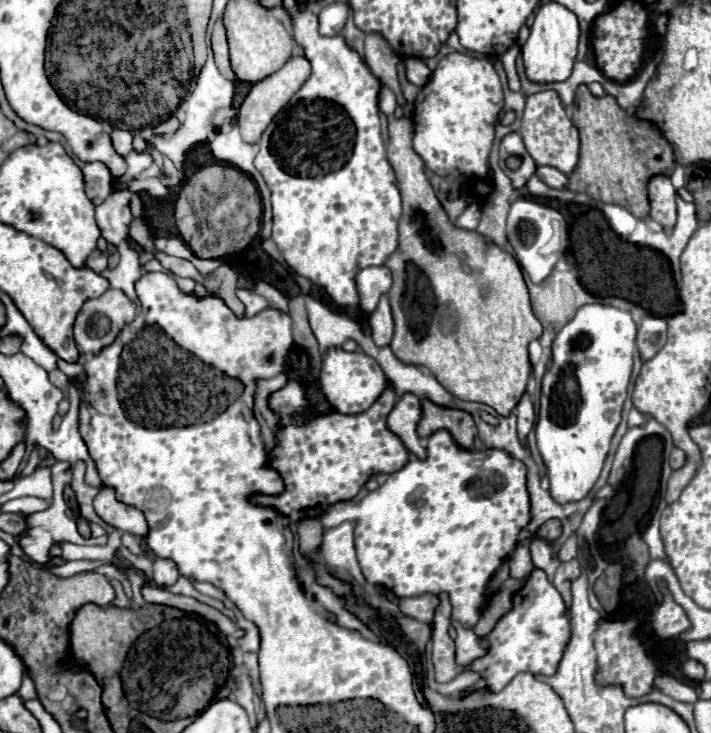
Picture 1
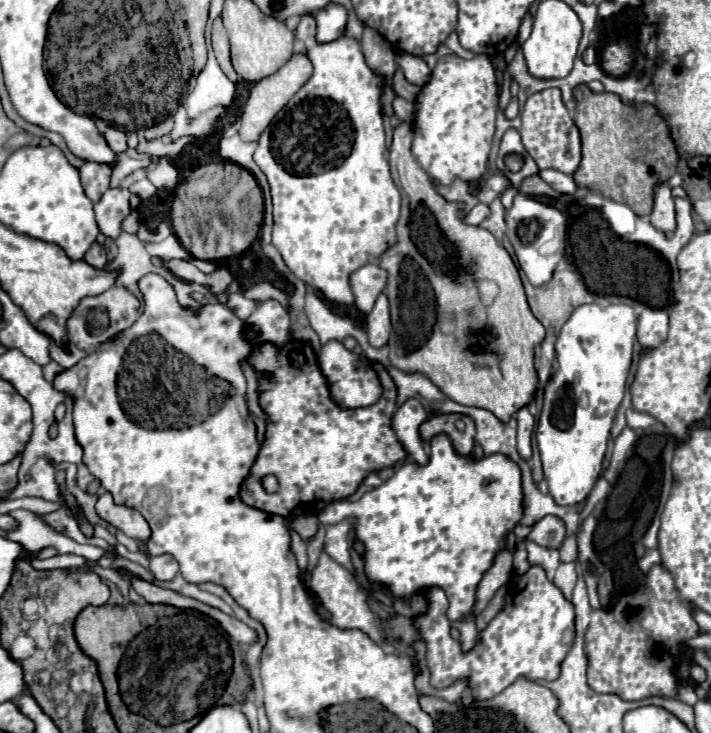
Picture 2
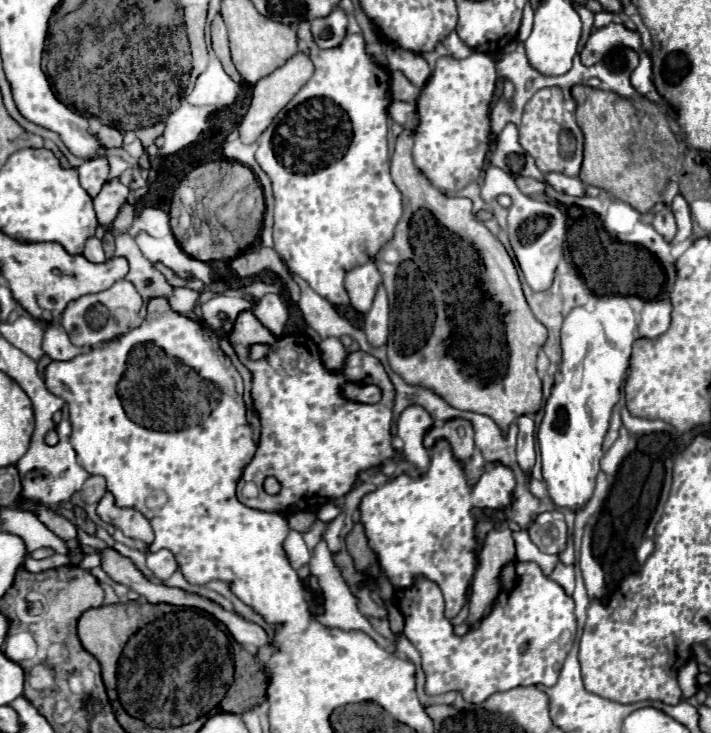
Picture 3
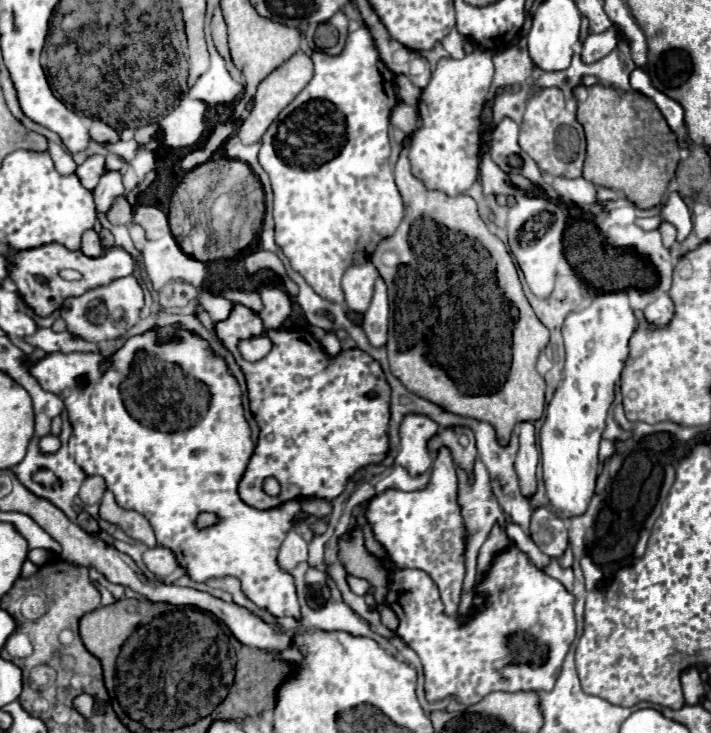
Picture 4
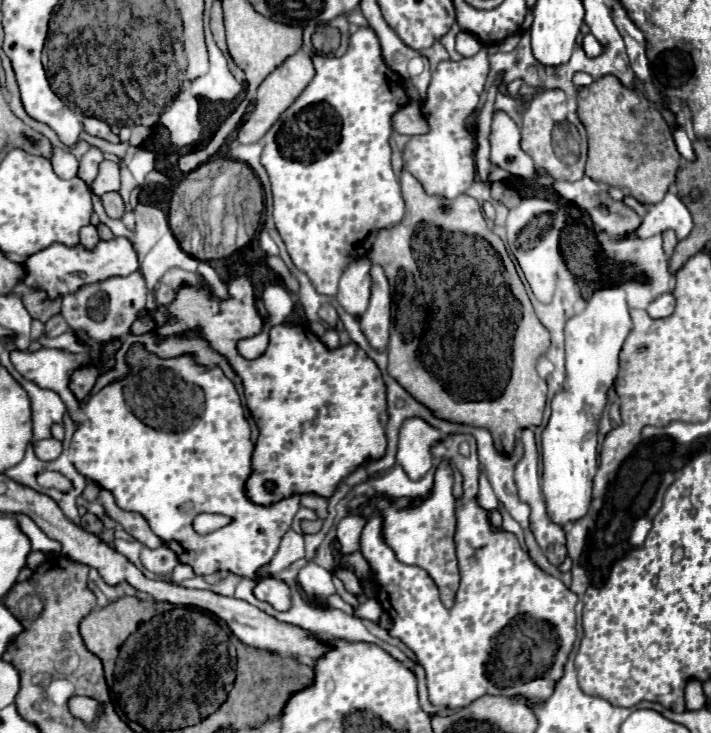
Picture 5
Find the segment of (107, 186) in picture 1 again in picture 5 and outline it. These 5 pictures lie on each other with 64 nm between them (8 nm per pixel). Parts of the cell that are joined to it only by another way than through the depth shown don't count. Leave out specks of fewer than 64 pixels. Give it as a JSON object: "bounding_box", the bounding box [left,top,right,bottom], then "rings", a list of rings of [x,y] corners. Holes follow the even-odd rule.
{"bounding_box":[78,146,104,184],"rings":[[[94,146],[82,156],[78,176],[80,176],[86,184],[92,184],[92,180],[96,178],[96,172],[98,172],[98,164],[100,164],[100,160],[104,160],[104,154],[102,154],[98,148],[94,148]]]}

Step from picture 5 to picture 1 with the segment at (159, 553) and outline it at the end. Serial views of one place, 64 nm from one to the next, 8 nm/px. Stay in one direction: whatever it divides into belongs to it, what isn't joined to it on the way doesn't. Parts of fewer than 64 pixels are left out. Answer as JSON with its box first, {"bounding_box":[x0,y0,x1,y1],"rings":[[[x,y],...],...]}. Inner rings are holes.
{"bounding_box":[154,558,178,584],"rings":[[[154,558],[154,582],[156,584],[174,584],[178,580],[178,568],[172,560]]]}

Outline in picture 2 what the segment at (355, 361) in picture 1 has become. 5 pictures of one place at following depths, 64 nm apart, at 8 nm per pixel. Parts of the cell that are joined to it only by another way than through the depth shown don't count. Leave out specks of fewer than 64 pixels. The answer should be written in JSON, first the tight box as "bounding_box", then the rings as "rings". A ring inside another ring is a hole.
{"bounding_box":[318,340,382,408],"rings":[[[330,340],[318,352],[318,362],[320,362],[324,376],[328,378],[330,392],[332,392],[332,398],[336,400],[336,404],[340,404],[342,408],[360,408],[360,406],[370,406],[370,404],[378,402],[378,398],[382,394],[382,386],[380,386],[380,380],[366,358],[346,350],[342,346],[342,342]]]}

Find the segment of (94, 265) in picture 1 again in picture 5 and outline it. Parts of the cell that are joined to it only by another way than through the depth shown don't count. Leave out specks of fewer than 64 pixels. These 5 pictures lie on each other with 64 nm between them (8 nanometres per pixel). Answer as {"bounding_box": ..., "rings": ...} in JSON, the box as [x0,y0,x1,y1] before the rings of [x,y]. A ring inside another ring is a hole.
{"bounding_box":[80,224,100,248],"rings":[[[88,224],[88,226],[84,226],[84,228],[80,230],[80,242],[82,242],[86,248],[94,248],[94,246],[98,244],[98,240],[100,240],[100,236],[98,236],[98,232],[96,232],[96,226]]]}

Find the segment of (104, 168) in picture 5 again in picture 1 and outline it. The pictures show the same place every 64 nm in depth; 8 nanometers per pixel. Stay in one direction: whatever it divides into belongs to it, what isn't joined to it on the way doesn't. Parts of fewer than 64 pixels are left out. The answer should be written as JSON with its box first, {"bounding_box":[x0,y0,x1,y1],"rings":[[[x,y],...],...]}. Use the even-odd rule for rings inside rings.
{"bounding_box":[96,190,132,244],"rings":[[[114,190],[100,206],[96,206],[98,228],[110,244],[120,244],[128,236],[128,224],[132,220],[128,202],[128,190]]]}

